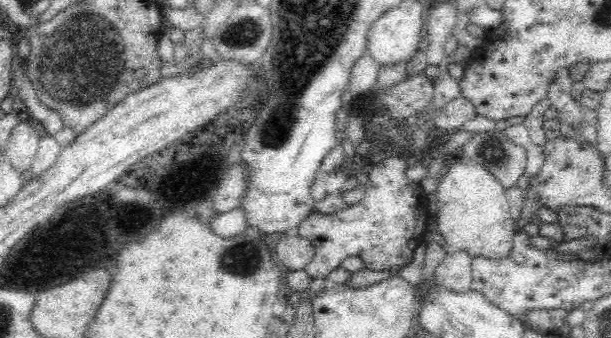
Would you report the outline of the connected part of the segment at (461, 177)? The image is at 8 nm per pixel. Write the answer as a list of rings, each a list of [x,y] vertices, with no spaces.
[[[454,157],[454,163],[446,166],[436,188],[438,232],[445,238],[447,250],[464,250],[473,256],[495,259],[505,258],[511,250],[515,219],[511,217],[506,188],[482,164],[466,157]]]

